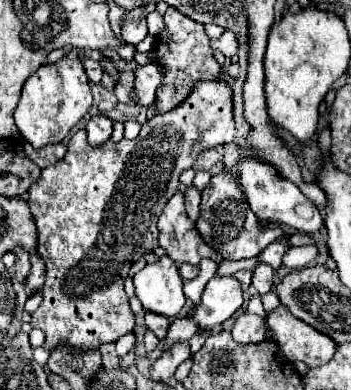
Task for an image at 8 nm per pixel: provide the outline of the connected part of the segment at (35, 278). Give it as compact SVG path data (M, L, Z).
M30 249L30 265L32 265L30 267L30 273L28 273L26 281L24 281L26 297L32 297L44 285L44 271L46 271L46 267L44 267L42 257L38 257L38 251L36 249Z

